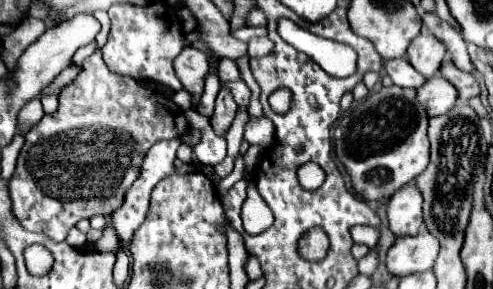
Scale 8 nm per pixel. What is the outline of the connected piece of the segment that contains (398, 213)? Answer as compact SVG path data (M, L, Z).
M404 185L388 201L388 227L400 235L416 235L422 227L422 195L414 185Z

